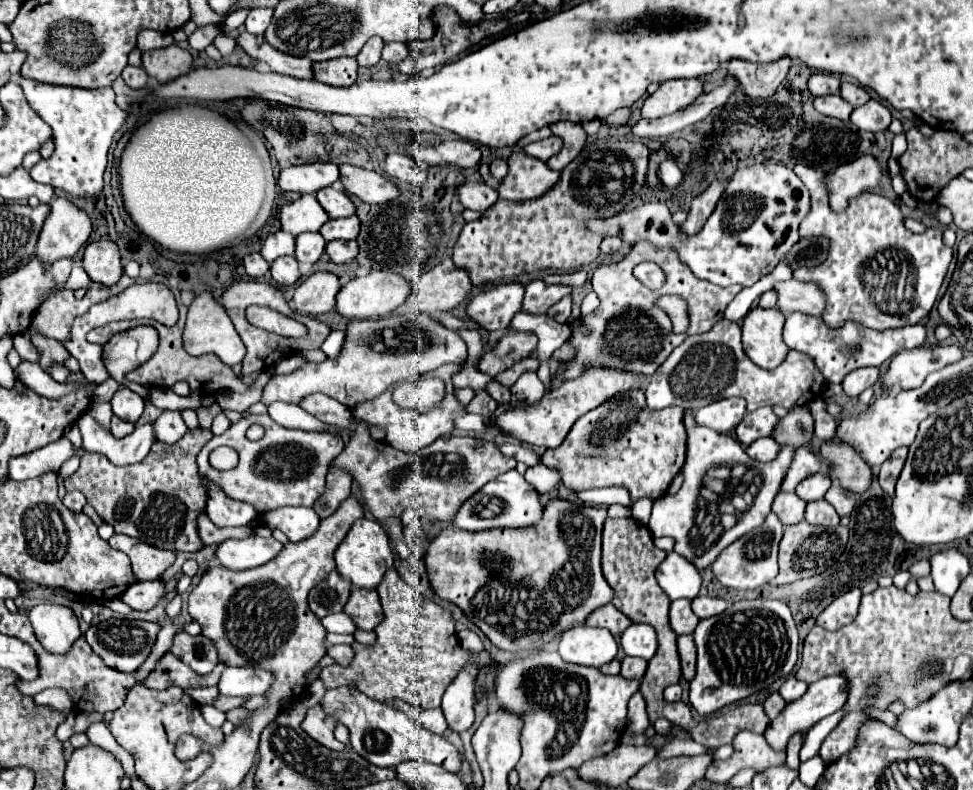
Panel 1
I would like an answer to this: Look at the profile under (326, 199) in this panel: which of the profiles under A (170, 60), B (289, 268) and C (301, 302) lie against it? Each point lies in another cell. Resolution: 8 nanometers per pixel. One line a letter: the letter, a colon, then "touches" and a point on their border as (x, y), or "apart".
A: apart
B: apart
C: apart

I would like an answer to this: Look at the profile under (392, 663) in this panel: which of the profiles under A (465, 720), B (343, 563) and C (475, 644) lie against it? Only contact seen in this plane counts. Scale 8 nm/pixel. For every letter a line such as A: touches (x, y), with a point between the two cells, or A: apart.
A: touches (451, 682)
B: touches (382, 576)
C: touches (461, 644)

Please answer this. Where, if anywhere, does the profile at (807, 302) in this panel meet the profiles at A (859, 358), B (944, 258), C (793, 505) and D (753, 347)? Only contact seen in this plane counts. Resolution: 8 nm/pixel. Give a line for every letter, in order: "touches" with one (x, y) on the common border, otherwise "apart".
A: touches (804, 313)
B: touches (818, 288)
C: apart
D: touches (781, 310)

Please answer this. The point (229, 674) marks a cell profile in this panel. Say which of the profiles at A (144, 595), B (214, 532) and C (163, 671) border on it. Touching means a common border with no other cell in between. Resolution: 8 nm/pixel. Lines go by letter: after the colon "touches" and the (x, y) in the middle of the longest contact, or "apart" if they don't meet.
A: apart
B: apart
C: touches (221, 675)

